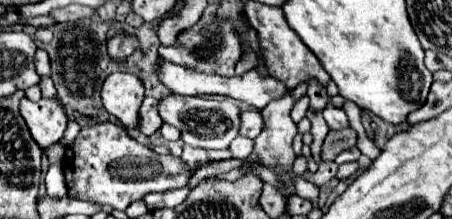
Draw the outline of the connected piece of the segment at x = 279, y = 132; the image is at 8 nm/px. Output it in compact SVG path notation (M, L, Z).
M287 89L283 99L275 99L263 111L259 111L263 115L263 131L255 139L249 159L259 159L267 167L281 163L285 171L291 171L291 163L295 159L291 141L297 135L297 125L291 119L293 105L293 89Z

